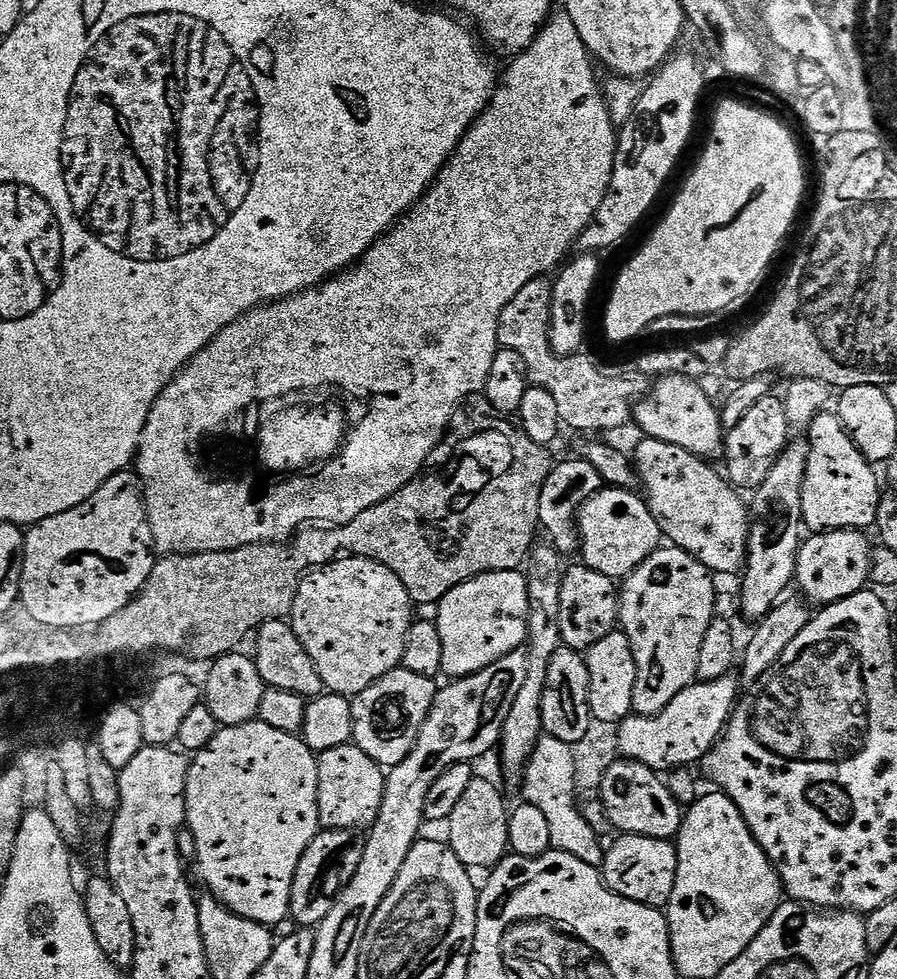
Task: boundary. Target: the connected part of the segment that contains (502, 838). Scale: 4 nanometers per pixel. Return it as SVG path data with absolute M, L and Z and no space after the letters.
M474 778L469 788L463 792L458 806L454 806L454 814L450 814L446 822L446 828L448 828L446 843L469 870L477 870L476 868L491 870L509 855L509 811L509 805L504 805L503 794L488 780Z

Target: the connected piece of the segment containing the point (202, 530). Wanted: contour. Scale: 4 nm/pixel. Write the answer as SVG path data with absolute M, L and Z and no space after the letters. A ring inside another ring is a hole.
M556 10L556 11L553 11L553 13L552 13L552 15L551 15L551 17L550 17L550 19L549 19L549 21L548 21L548 23L547 23L547 24L545 24L545 25L544 25L544 28L543 28L543 29L542 29L542 31L540 31L540 32L539 32L539 33L538 33L538 34L537 34L537 36L536 36L536 37L535 37L535 38L534 38L534 42L533 42L533 43L532 43L532 44L531 44L531 45L530 45L530 47L528 47L528 48L527 48L527 50L526 50L526 51L525 51L525 52L522 52L522 53L520 53L520 55L519 55L519 56L517 56L517 57L515 57L515 59L513 59L513 60L512 60L512 61L511 61L511 63L512 63L512 65L510 65L510 66L509 66L509 68L508 68L508 69L506 69L506 70L505 70L505 72L504 72L504 69L503 69L503 72L502 72L502 79L501 79L501 80L500 80L500 81L499 81L499 83L497 83L497 85L496 85L496 87L495 87L495 89L494 89L494 91L493 91L493 93L492 93L492 100L491 100L491 101L490 101L490 102L489 102L489 104L488 104L488 106L487 106L487 108L485 108L485 110L484 110L484 112L483 112L483 113L482 113L482 115L481 115L481 116L479 116L479 117L478 117L478 119L476 119L476 120L475 120L475 122L474 122L474 123L473 123L473 124L471 124L471 126L470 126L470 127L468 127L468 133L466 133L466 135L465 135L465 136L464 136L464 137L463 137L463 138L462 138L462 139L460 139L460 146L459 146L459 148L457 148L457 149L456 149L456 153L455 153L455 154L454 154L454 155L452 155L452 157L451 157L451 158L450 158L450 159L449 159L449 160L448 160L448 161L446 161L446 163L445 163L445 164L444 164L444 168L443 168L443 170L441 170L441 172L440 172L440 173L438 173L438 174L437 174L437 175L436 175L436 181L434 181L434 182L433 182L433 184L432 184L432 187L431 187L431 188L429 188L429 189L428 189L428 191L427 191L427 192L425 192L425 193L424 193L424 196L423 196L423 198L422 198L422 199L420 199L420 201L419 201L419 202L418 202L418 203L416 203L416 204L415 204L415 205L414 205L414 206L413 206L413 208L411 208L411 210L409 210L409 211L408 211L408 212L405 212L405 213L404 213L404 215L403 215L403 216L401 216L401 217L400 217L400 219L399 219L399 220L397 220L397 221L396 221L396 223L395 223L395 225L394 225L394 227L393 227L393 229L392 229L392 231L390 231L390 232L385 232L385 233L384 233L384 235L383 235L383 236L381 236L381 237L380 237L380 239L379 239L379 240L377 240L377 241L376 241L376 243L374 243L374 244L372 244L372 245L371 245L371 246L370 246L370 250L366 250L366 251L365 251L365 252L364 252L364 255L363 255L363 256L361 256L361 257L360 257L360 259L359 259L359 261L358 261L358 262L357 262L357 263L355 263L355 264L353 264L353 265L351 265L351 267L349 267L349 268L348 268L348 269L347 269L347 270L345 270L345 271L343 271L343 272L341 272L341 273L339 273L339 274L337 274L337 275L335 275L335 276L333 276L333 277L332 277L332 279L331 279L331 280L325 280L325 281L324 281L324 283L322 283L322 284L317 284L317 285L316 285L316 287L315 287L315 288L307 288L307 289L306 289L306 291L305 291L305 292L299 292L299 293L298 293L298 294L294 294L294 295L293 295L293 296L287 296L287 298L285 298L285 299L284 299L284 300L278 300L278 301L275 301L275 302L273 302L273 303L271 303L271 304L261 304L261 305L260 305L260 307L258 307L258 308L255 308L255 309L254 309L254 310L250 310L250 311L249 311L249 312L248 312L248 313L247 313L247 314L246 314L246 315L244 315L244 316L239 316L239 318L237 318L237 319L236 319L236 320L235 320L235 321L234 321L234 322L233 322L233 323L232 323L232 324L227 324L227 326L225 326L225 327L224 327L224 329L222 329L222 331L221 331L221 332L219 332L219 334L218 334L218 335L216 335L216 337L215 337L215 338L214 338L214 339L212 339L212 340L211 340L211 341L210 341L210 343L208 343L208 345L206 345L206 346L205 346L205 347L204 347L204 348L203 348L203 350L202 350L202 351L200 351L200 352L199 352L199 354L197 354L197 356L195 356L195 358L193 358L193 359L192 359L192 361L190 361L190 363L189 363L189 364L187 364L187 365L186 365L186 367L185 367L185 368L184 368L184 369L183 369L183 370L181 370L181 372L178 372L178 373L176 373L176 376L175 376L175 378L173 378L173 380L171 380L171 382L170 382L170 383L168 383L168 385L167 385L167 386L166 386L166 390L162 390L162 394L161 394L161 395L160 395L160 397L159 397L159 398L158 398L158 399L156 399L156 401L155 401L155 402L154 402L154 406L153 406L153 407L152 407L152 409L151 409L151 410L150 410L150 414L149 414L149 415L148 415L148 424L147 424L147 426L146 426L146 427L144 427L144 436L143 436L143 438L141 438L141 439L140 439L140 451L139 451L139 452L137 452L137 454L136 454L136 459L135 459L135 461L134 461L134 468L135 468L135 471L136 471L136 472L137 472L137 473L138 473L138 475L139 475L139 478L140 478L140 482L141 482L141 485L142 485L142 491L143 491L143 493L144 493L144 499L145 499L145 501L146 501L146 503L147 503L147 505L148 505L148 521L149 521L149 522L150 522L150 526L151 526L151 527L152 527L152 539L153 539L153 541L154 541L154 548L155 548L155 551L156 551L156 552L157 552L157 553L160 553L160 554L167 554L167 555L169 555L169 556L185 556L185 555L186 555L186 554L198 554L198 553L199 553L199 552L211 552L211 551L213 551L213 550L223 550L223 549L225 549L225 548L241 548L241 547L242 547L242 546L250 546L250 545L251 545L251 544L274 544L274 543L277 543L277 542L284 542L284 541L287 541L287 540L288 540L288 539L289 539L289 537L291 537L291 536L292 536L292 535L293 535L293 533L295 533L295 532L296 532L296 531L297 531L297 530L299 530L299 529L301 529L301 528L303 528L303 527L305 527L305 526L308 526L308 525L311 525L311 524L312 524L312 523L313 523L313 522L323 522L323 523L324 523L324 524L325 524L325 525L328 525L328 526L339 526L339 525L342 525L342 524L345 524L345 523L346 523L346 522L350 522L350 521L351 521L351 520L353 520L353 519L354 519L354 518L358 518L358 514L362 514L362 510L370 510L370 506L378 506L378 502L382 502L382 501L383 501L383 500L385 500L385 499L386 499L386 498L390 498L390 494L394 494L394 493L395 493L395 492L397 492L397 491L398 491L398 490L402 490L402 486L406 486L406 482L410 482L410 481L411 481L411 480L412 480L412 479L414 479L414 477L415 477L415 476L416 476L416 475L417 475L417 474L419 474L419 472L420 472L420 471L421 471L421 470L422 470L422 469L424 469L424 463L425 463L425 462L426 462L426 458L427 458L427 457L428 457L428 456L429 456L429 454L431 454L431 452L432 452L432 451L434 451L434 450L435 450L435 449L436 449L436 448L437 448L437 447L438 447L438 445L439 445L439 444L440 444L440 440L441 440L441 438L442 438L442 437L444 437L444 433L445 433L445 432L447 432L447 431L448 431L448 423L449 423L449 422L451 422L451 421L452 421L452 415L454 415L454 414L455 414L455 413L456 413L456 409L457 409L457 408L459 408L459 407L460 407L460 405L461 405L461 404L463 404L463 403L465 403L465 401L467 401L467 400L468 400L468 399L469 399L469 398L472 398L472 397L475 397L475 396L476 396L476 395L477 395L477 394L480 394L480 393L483 393L483 390L484 390L484 387L485 387L485 386L486 386L486 378L487 378L487 377L488 377L488 375L489 375L489 374L490 374L490 366L494 366L494 358L495 358L495 357L496 357L496 353L497 353L497 351L498 351L498 322L499 322L499 321L500 321L500 315L501 315L501 314L502 314L502 310L506 310L506 306L507 306L507 305L508 305L508 303L509 303L509 302L510 302L510 298L514 298L514 294L518 294L518 290L522 290L522 286L526 286L526 282L530 282L530 281L531 281L531 280L538 280L538 279L541 279L541 277L543 277L543 276L544 276L544 275L545 275L545 274L548 274L548 271L550 271L550 270L551 270L551 268L552 268L552 267L554 267L554 268L553 268L553 269L555 269L555 268L556 268L556 267L557 267L557 265L559 265L559 264L560 264L560 263L561 263L561 261L563 261L563 260L564 260L564 259L565 259L565 257L567 257L567 256L568 256L568 255L569 255L569 253L571 253L571 252L572 252L572 251L573 251L573 248L574 248L574 245L575 245L575 243L576 243L576 239L578 239L578 237L580 237L580 235L581 235L581 234L582 234L582 230L586 230L586 226L587 226L587 225L588 225L588 224L589 224L589 222L591 222L591 221L592 221L592 219L593 219L593 218L594 218L594 214L595 214L595 213L596 213L596 211L597 211L597 210L598 210L598 206L602 206L602 198L606 198L606 190L610 190L610 178L611 178L611 177L612 177L612 175L613 175L613 174L614 174L614 158L615 158L615 157L616 157L616 145L617 145L617 143L618 143L618 125L616 125L616 123L615 123L615 122L614 122L614 121L612 121L612 115L611 115L611 114L610 114L610 110L609 110L609 109L608 109L608 103L607 103L607 102L605 102L605 101L604 101L604 90L603 90L603 87L602 87L602 84L601 84L601 81L599 81L599 82L598 82L598 81L596 81L596 68L597 68L597 65L596 65L596 64L595 64L595 63L594 63L594 58L593 58L593 57L592 57L592 56L591 56L591 54L590 54L590 53L589 53L589 52L588 52L588 48L587 48L587 47L586 47L586 45L585 45L585 44L584 44L584 43L583 43L583 42L582 42L582 34L578 34L578 30L577 30L577 29L576 29L576 27L575 27L575 26L574 26L574 22L573 22L573 21L572 21L572 19L571 19L571 18L570 18L570 14L569 14L569 13L568 13L568 12L565 12L565 11L563 11L563 10ZM331 383L336 383L336 384L343 384L343 385L344 385L344 387L348 387L348 388L352 388L352 400L348 400L348 416L344 416L344 412L340 412L340 408L336 408L336 404L332 404L332 408L324 408L324 412L300 412L300 408L288 408L288 412L280 412L280 416L276 416L276 420L272 420L272 424L268 424L268 428L264 428L264 464L268 464L268 468L272 468L272 472L284 472L284 468L296 468L296 469L297 469L297 470L298 470L298 471L299 471L299 473L303 473L303 474L304 474L304 473L307 473L307 472L308 472L308 468L312 468L312 467L314 467L314 468L316 468L316 467L317 467L317 466L319 466L319 467L317 467L317 468L316 468L316 469L318 469L318 470L317 470L317 472L316 472L316 473L314 473L314 474L313 474L313 476L311 476L311 474L304 474L304 475L303 475L303 477L302 477L302 479L301 479L301 480L292 480L292 484L286 484L286 483L283 483L283 487L278 487L278 488L276 488L276 492L272 492L272 496L264 496L264 500L252 500L252 496L248 496L248 488L240 488L240 484L212 484L212 480L208 480L208 476L204 476L204 472L200 472L200 464L196 464L196 444L200 444L200 432L208 432L208 428L216 428L216 424L220 424L220 420L222 420L222 419L223 419L223 418L225 418L225 416L228 416L228 413L229 413L229 412L233 412L233 411L235 411L235 410L236 410L236 408L240 408L240 405L244 405L244 404L248 404L248 402L249 402L249 401L252 401L252 400L253 400L253 399L254 399L254 398L255 398L255 397L265 397L265 396L276 396L276 394L277 394L277 393L282 393L282 392L292 392L292 389L293 389L293 388L312 388L312 385L321 385L321 384L331 384ZM344 420L356 420L356 432L348 432L348 428L352 428L352 424L348 424L348 423L344 423ZM336 444L344 444L344 445L343 445L343 446L342 446L342 448L343 448L343 449L344 449L344 454L343 454L343 455L339 455L339 456L338 456L338 458L334 458L334 459L333 459L333 460L330 460L330 461L326 461L326 462L323 462L323 461L322 461L322 459L321 459L321 458L320 458L320 456L328 456L328 452L332 452L332 448L336 448Z

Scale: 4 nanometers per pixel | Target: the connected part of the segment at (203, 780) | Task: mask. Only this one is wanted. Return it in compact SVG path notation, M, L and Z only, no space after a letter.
M254 719L245 724L230 724L221 727L220 733L200 752L191 757L186 778L186 794L184 795L184 818L186 826L194 834L194 845L197 854L195 867L200 867L200 876L209 893L220 903L225 904L234 914L246 918L250 922L258 922L269 926L277 926L290 916L290 898L292 897L292 883L294 874L298 870L298 862L302 862L302 854L310 846L316 833L321 831L320 815L318 814L318 766L317 753L311 752L303 739L295 732L274 730L274 726L266 726L266 722Z

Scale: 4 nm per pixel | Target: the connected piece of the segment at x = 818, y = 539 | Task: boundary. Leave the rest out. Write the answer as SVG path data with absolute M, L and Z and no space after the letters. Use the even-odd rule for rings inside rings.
M854 528L817 532L801 543L796 559L795 587L809 605L827 606L865 591L872 572L873 541L867 540L863 531ZM809 539L809 540L808 540ZM816 604L816 605L815 605Z

